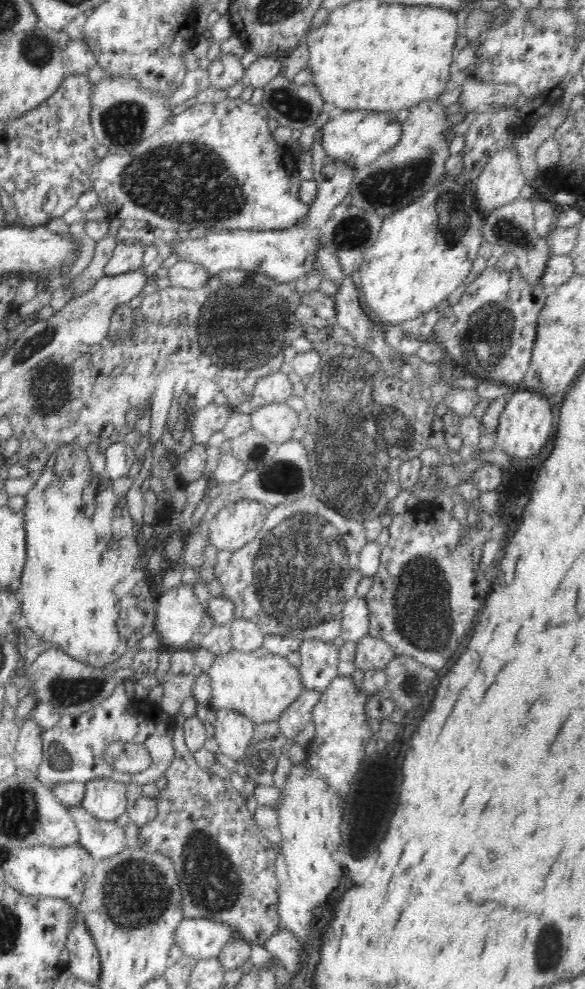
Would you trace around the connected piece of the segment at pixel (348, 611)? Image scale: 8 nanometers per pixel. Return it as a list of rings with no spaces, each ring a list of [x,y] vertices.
[[[360,591],[343,606],[340,615],[340,643],[344,646],[350,646],[368,634],[369,608]]]

